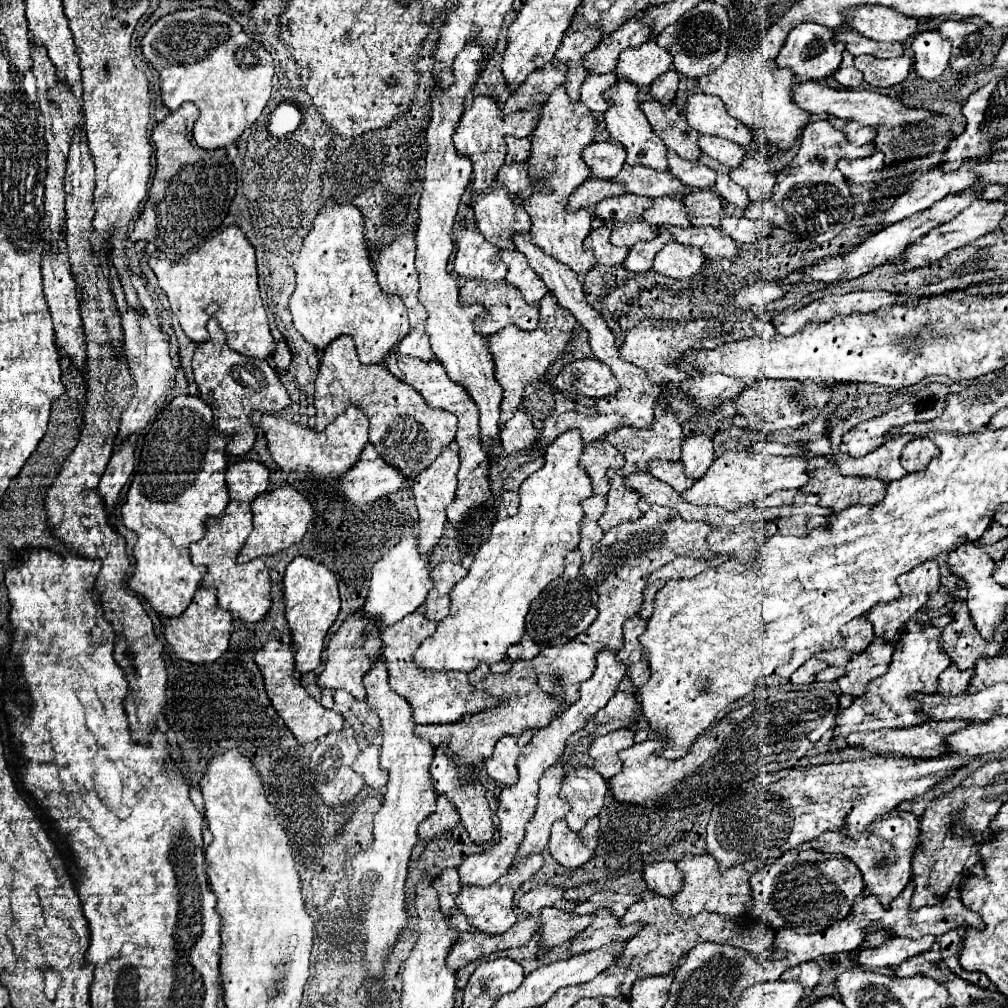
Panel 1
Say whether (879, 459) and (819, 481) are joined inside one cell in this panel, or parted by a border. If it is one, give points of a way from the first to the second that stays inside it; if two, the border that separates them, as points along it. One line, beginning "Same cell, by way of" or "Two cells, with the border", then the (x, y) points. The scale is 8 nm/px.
Two cells, with the border (837, 466), (840, 469), (841, 475), (847, 477), (853, 476), (857, 479), (881, 480), (881, 483), (886, 483), (887, 485)

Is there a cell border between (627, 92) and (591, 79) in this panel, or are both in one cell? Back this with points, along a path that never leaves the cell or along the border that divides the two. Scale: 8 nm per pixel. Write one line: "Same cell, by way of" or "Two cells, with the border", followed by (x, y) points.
Two cells, with the border (604, 113), (610, 107), (610, 103), (603, 97), (603, 93), (606, 90), (608, 90), (608, 88), (612, 84), (614, 84), (615, 79), (617, 78)

